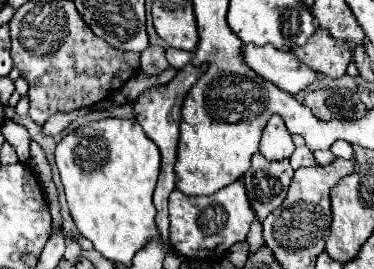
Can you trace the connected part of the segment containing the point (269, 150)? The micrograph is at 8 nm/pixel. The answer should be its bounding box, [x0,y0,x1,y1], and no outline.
[259,116,293,160]

